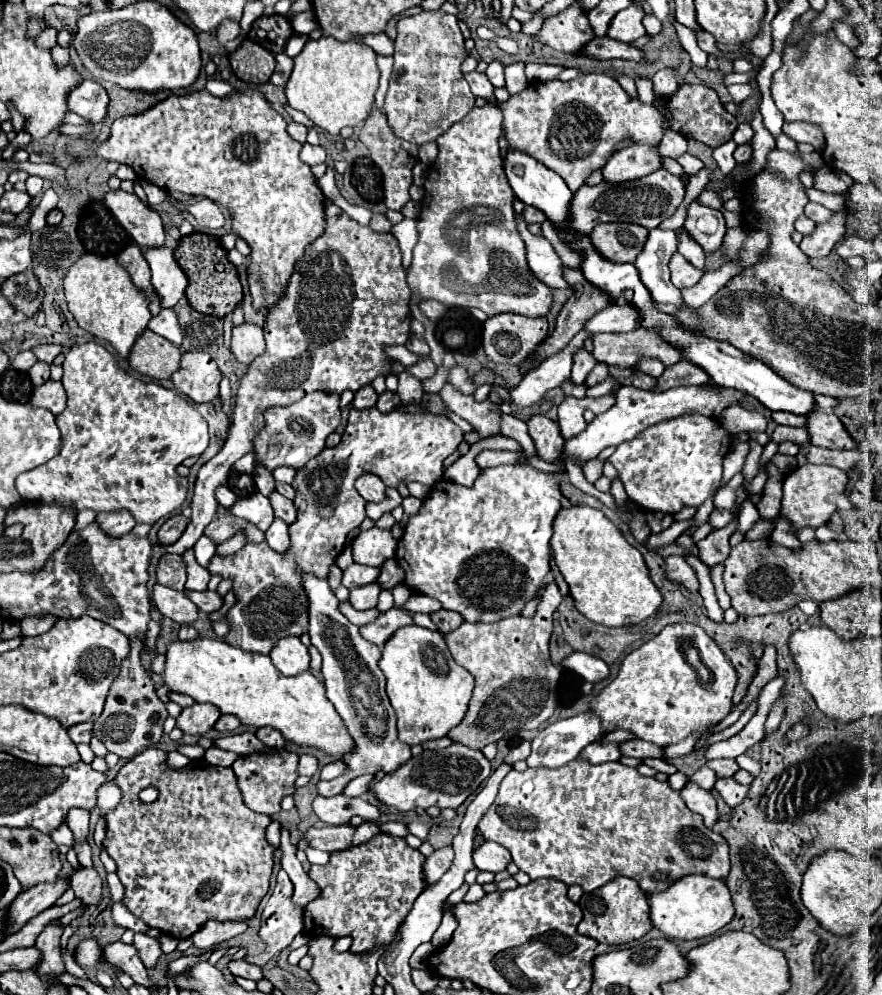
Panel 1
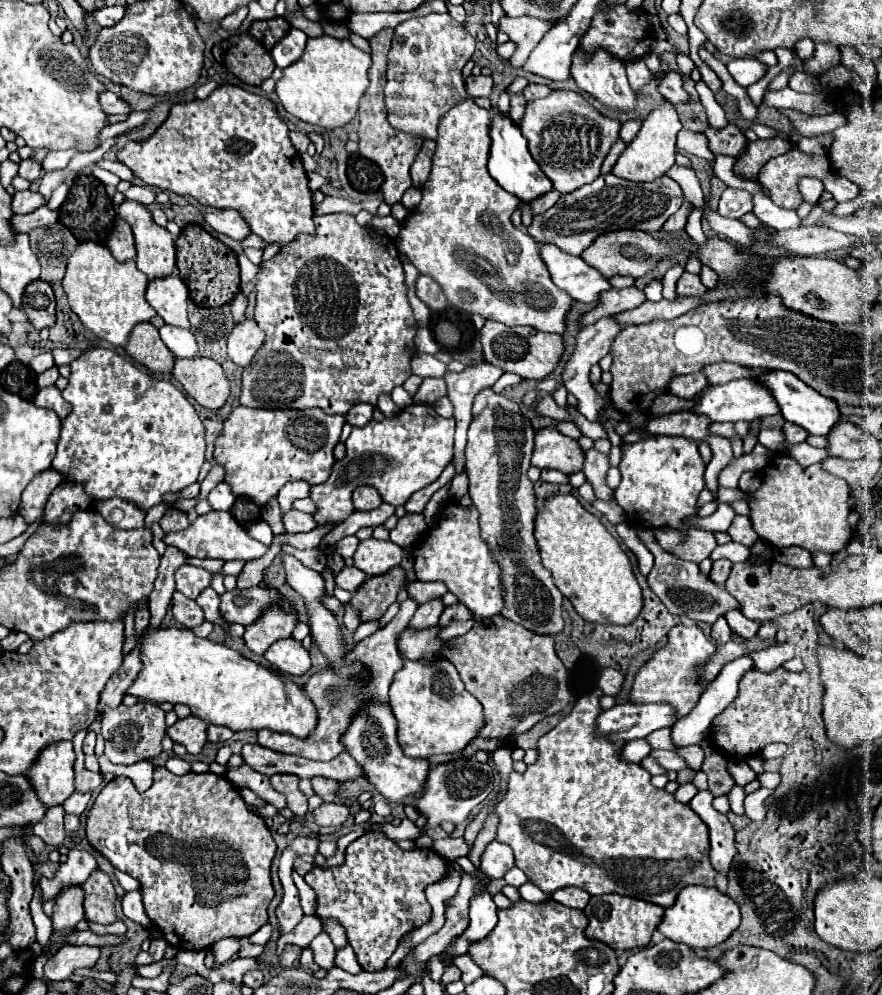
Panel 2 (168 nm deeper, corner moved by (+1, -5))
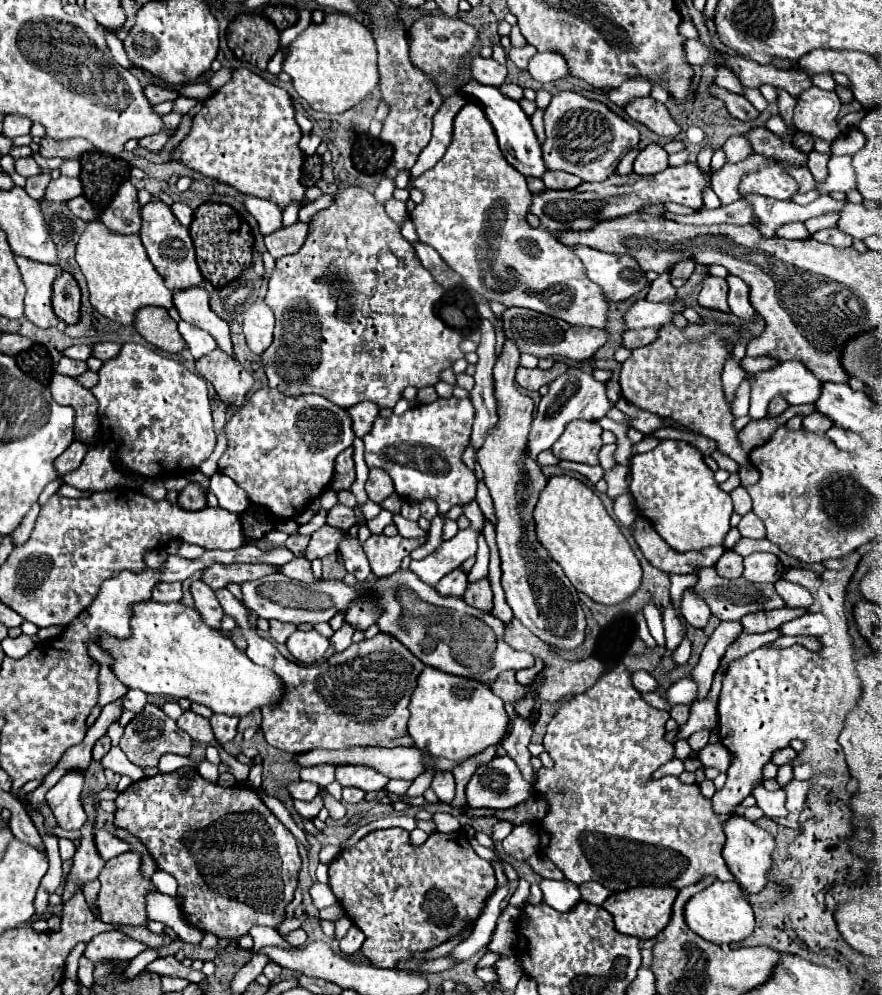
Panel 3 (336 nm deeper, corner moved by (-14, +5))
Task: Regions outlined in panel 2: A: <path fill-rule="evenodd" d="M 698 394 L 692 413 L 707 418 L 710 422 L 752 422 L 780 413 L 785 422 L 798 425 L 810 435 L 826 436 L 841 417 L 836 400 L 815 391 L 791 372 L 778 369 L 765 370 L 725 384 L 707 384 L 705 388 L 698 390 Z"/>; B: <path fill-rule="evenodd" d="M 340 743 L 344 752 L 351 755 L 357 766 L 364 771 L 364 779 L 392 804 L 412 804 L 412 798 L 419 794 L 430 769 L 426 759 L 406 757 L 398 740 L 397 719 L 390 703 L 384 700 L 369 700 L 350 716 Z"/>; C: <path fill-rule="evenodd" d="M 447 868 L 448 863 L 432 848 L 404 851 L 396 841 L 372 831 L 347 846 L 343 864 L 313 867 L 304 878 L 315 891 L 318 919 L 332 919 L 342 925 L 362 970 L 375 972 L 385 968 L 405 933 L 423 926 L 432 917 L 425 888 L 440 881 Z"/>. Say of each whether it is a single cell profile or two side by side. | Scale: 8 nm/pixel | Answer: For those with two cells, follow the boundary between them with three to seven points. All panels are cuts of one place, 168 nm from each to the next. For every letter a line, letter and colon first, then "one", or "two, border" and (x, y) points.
A: two, border (753, 376), (764, 389), (769, 391), (780, 412)
B: one
C: one

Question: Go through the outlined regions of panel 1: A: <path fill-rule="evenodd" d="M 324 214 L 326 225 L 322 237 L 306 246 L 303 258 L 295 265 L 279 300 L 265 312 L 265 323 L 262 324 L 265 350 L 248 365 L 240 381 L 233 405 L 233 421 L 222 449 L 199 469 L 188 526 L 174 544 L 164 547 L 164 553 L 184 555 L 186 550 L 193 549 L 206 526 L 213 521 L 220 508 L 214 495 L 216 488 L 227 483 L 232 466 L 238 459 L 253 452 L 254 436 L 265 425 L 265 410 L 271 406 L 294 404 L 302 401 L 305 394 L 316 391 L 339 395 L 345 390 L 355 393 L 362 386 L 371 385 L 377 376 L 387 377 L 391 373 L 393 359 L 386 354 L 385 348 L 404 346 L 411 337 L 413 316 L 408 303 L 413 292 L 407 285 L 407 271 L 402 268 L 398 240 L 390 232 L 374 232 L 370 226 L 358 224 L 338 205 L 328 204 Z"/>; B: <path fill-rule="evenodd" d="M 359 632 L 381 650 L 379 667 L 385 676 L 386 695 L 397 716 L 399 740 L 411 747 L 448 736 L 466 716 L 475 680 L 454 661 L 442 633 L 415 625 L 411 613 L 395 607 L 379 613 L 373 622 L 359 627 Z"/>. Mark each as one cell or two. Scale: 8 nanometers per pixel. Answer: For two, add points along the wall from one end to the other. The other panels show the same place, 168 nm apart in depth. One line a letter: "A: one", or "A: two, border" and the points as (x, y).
A: one
B: two, border (414, 625), (408, 624), (398, 629), (385, 642), (382, 650)

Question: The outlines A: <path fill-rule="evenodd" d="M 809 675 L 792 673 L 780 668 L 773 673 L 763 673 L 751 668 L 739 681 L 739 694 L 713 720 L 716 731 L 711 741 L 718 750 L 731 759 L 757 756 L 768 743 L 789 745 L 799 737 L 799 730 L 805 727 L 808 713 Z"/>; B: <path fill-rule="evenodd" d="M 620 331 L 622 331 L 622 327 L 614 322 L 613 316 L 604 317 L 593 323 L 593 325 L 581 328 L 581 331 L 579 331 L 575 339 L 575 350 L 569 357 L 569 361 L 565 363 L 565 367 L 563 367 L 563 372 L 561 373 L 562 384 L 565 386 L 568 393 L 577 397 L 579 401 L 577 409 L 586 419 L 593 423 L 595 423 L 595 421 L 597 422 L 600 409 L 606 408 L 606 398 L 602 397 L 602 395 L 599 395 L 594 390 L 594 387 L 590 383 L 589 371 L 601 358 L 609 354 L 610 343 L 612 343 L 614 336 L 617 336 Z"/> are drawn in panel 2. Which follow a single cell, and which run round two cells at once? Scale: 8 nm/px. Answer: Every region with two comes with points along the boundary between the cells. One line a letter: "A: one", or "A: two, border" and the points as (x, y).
A: one
B: one

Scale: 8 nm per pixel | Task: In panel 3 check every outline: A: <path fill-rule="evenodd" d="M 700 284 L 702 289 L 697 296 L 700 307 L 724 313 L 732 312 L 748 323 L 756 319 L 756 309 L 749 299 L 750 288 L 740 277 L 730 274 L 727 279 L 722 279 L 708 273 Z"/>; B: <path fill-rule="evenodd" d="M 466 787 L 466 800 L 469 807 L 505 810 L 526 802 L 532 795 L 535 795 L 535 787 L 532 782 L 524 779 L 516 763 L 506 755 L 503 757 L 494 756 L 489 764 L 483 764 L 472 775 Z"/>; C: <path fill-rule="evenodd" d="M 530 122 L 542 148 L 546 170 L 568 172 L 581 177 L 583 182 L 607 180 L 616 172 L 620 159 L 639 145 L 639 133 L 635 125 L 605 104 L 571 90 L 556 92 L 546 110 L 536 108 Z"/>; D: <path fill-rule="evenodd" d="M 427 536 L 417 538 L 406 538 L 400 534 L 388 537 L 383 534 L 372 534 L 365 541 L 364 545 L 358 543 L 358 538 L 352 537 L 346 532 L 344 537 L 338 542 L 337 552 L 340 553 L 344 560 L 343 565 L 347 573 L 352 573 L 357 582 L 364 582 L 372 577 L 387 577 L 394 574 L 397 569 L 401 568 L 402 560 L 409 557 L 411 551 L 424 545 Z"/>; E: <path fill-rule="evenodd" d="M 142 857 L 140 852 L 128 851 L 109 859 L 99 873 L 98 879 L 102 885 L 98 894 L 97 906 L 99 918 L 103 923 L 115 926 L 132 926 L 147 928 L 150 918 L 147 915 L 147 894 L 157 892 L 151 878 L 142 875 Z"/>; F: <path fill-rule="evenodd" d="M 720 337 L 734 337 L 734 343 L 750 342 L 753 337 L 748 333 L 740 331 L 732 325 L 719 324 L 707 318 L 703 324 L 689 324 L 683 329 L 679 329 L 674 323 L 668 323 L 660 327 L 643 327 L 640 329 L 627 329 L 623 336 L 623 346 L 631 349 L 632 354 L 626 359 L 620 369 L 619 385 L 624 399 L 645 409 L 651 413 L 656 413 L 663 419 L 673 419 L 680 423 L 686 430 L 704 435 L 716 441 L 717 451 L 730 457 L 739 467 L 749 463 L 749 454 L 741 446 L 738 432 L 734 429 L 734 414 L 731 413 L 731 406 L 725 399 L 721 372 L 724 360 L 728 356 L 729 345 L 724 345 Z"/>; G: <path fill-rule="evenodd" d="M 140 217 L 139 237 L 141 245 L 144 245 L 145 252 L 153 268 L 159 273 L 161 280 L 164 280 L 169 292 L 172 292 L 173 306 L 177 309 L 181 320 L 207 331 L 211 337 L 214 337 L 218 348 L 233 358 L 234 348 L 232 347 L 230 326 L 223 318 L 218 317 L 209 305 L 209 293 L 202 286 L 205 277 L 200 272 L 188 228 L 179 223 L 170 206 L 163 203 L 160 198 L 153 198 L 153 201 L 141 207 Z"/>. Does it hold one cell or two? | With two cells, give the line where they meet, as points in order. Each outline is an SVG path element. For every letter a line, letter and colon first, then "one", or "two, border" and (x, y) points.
A: two, border (726, 279), (728, 288), (726, 299), (731, 311)
B: one
C: two, border (543, 111), (544, 141), (541, 146)
D: two, border (361, 545), (367, 561), (372, 576)
E: one
F: two, border (660, 328), (652, 342), (632, 350)
G: two, border (201, 285), (186, 288), (173, 294)

